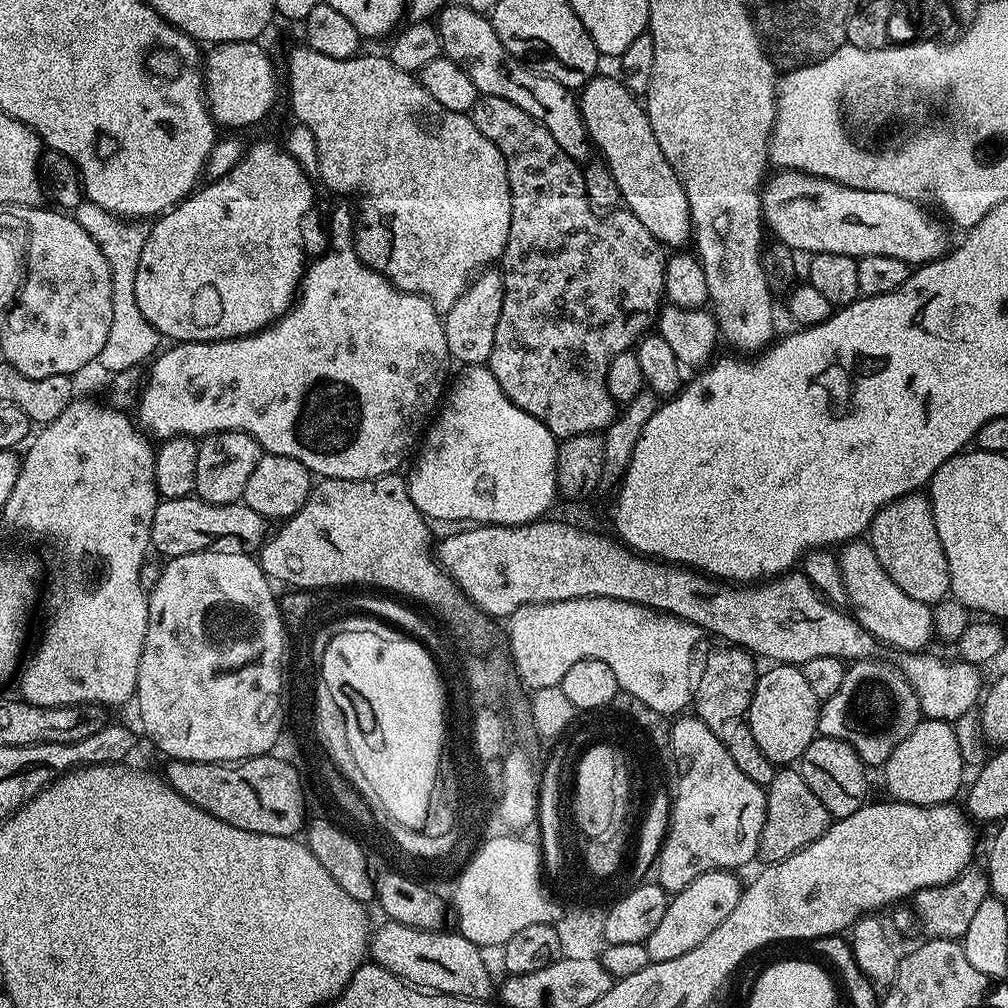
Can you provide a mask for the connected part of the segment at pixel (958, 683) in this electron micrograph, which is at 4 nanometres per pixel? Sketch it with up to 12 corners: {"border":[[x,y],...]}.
{"border":[[902,652],[895,667],[929,720],[977,707],[981,669]]}

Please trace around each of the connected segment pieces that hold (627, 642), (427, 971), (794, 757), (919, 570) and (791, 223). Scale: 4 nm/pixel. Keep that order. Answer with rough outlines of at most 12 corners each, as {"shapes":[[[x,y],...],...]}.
{"shapes":[[[628,600],[523,604],[506,644],[528,690],[574,662],[667,718],[693,703],[701,628]],[[384,922],[371,963],[413,988],[488,1000],[481,947]],[[795,664],[759,673],[746,723],[792,766],[816,739],[822,701]],[[911,492],[881,508],[870,543],[910,598],[950,592],[931,499]],[[780,170],[767,231],[793,253],[939,260],[948,232],[882,190]]]}

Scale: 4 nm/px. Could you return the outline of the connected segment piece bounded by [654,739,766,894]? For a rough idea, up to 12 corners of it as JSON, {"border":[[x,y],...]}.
{"border":[[714,750],[714,816],[668,828],[669,894],[757,859],[766,792]]}

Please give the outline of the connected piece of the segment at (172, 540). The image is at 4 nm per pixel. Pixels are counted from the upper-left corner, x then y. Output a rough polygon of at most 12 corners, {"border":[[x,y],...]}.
{"border":[[161,499],[150,545],[164,558],[256,554],[269,521],[242,502]]}

